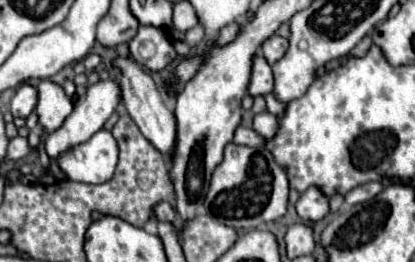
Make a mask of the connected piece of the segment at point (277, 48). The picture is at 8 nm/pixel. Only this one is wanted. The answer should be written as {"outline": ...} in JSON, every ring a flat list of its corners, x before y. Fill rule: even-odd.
{"outline":[[279,35,269,37,261,45,261,51,263,51,263,57,267,59,267,63,273,65,277,59,281,59,285,55,285,51,287,51,287,45,289,45,289,41,285,37,279,37]]}

